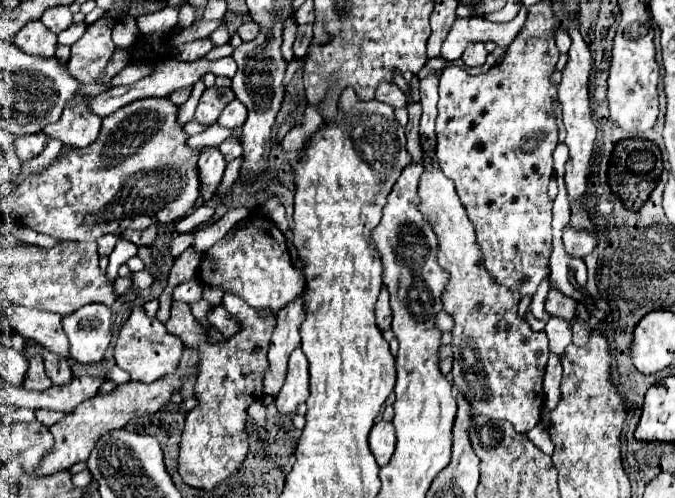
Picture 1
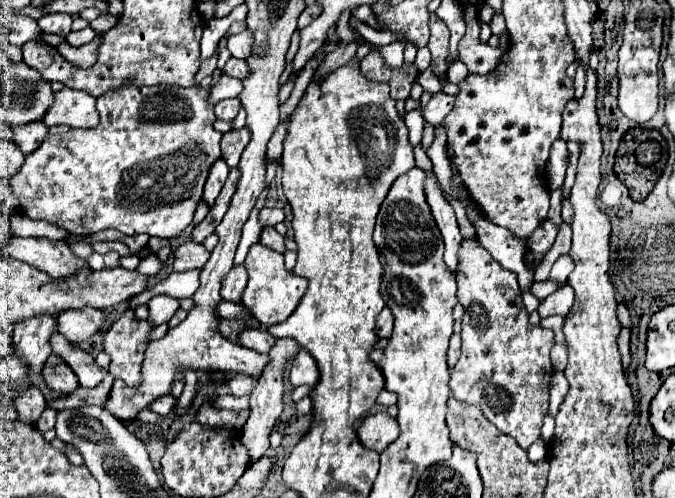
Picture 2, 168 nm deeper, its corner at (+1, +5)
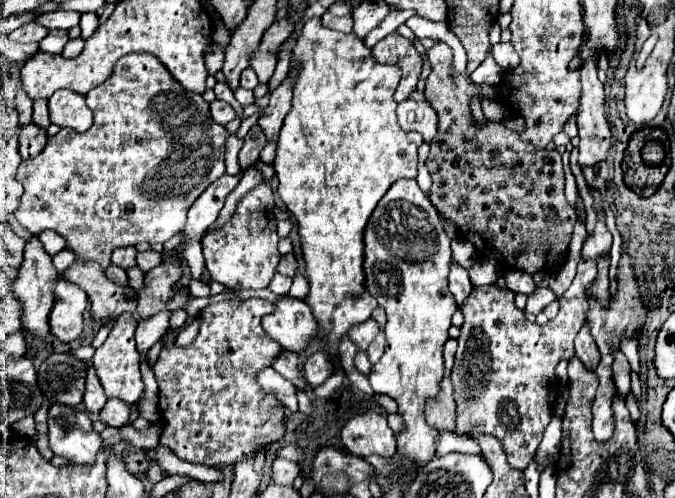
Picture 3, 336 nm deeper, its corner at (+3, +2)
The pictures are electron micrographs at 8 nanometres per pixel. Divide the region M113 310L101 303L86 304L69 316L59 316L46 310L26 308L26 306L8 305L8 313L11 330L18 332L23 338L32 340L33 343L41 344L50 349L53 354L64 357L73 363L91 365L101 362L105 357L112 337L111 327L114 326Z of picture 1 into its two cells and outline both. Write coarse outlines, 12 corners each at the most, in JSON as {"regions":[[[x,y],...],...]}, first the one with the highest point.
{"regions":[[[94,303],[62,317],[71,362],[101,362],[112,308]],[[8,305],[11,330],[71,361],[62,316]]]}

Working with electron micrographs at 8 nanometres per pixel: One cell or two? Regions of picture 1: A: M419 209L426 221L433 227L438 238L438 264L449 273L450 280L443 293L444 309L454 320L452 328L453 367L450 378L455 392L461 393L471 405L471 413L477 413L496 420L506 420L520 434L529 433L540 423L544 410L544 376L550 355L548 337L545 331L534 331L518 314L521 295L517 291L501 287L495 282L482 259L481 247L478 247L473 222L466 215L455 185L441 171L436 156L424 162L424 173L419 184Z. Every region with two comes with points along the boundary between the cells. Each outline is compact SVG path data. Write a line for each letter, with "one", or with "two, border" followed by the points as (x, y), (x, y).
A: one

